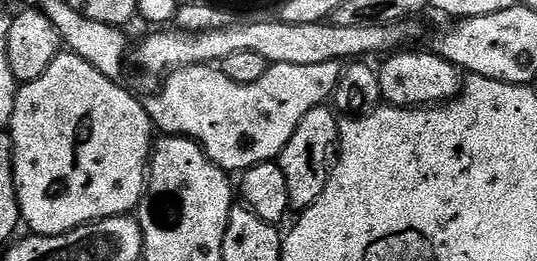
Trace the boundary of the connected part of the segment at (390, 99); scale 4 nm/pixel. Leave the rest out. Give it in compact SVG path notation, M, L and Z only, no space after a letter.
M401 50L396 54L386 55L380 61L382 64L379 64L377 68L379 90L382 101L386 105L395 108L441 106L446 100L451 100L457 95L463 83L462 69L456 68L454 64L447 62L433 50L429 50L429 52L405 51L409 50Z

